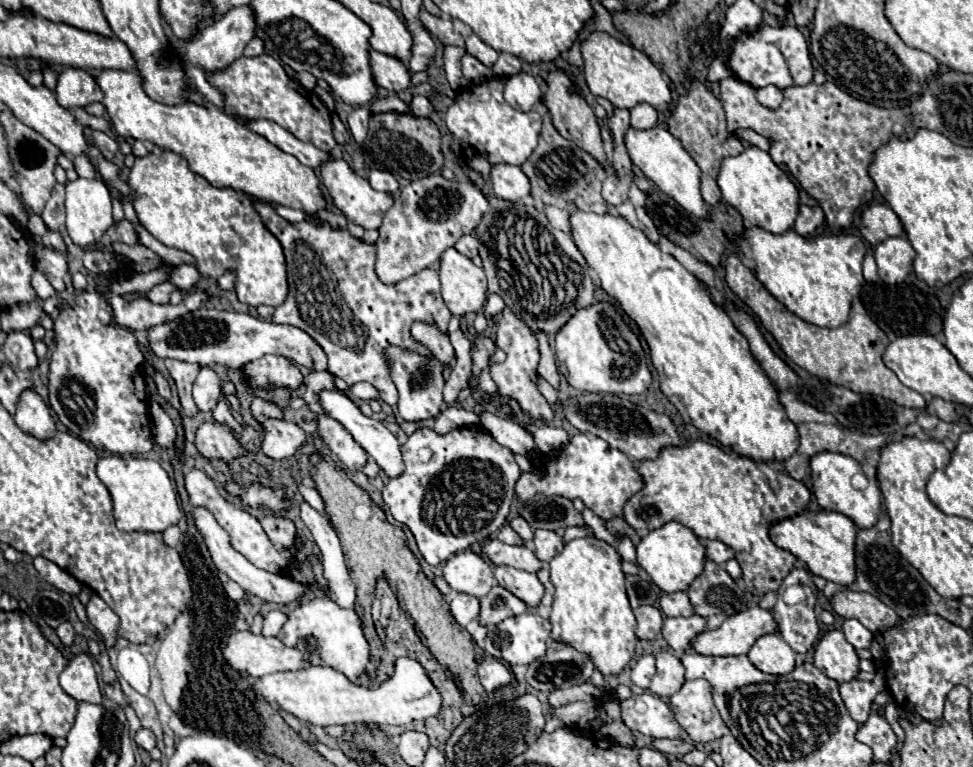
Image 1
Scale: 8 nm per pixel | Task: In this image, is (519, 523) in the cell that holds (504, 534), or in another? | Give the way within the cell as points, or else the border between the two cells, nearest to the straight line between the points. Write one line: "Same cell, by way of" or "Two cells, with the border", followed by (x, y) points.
Two cells, with the border (508, 522), (510, 528), (522, 538), (525, 545)

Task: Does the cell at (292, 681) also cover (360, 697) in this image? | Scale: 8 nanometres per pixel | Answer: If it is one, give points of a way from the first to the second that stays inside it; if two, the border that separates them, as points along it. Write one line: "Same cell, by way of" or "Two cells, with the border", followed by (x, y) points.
Same cell, by way of (325, 692)

